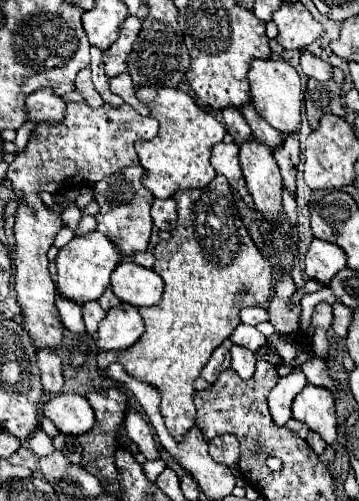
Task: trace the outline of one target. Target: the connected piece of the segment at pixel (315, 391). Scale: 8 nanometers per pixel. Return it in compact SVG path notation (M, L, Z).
M307 384L293 400L293 418L319 432L327 444L337 438L337 416L333 394L327 388Z

